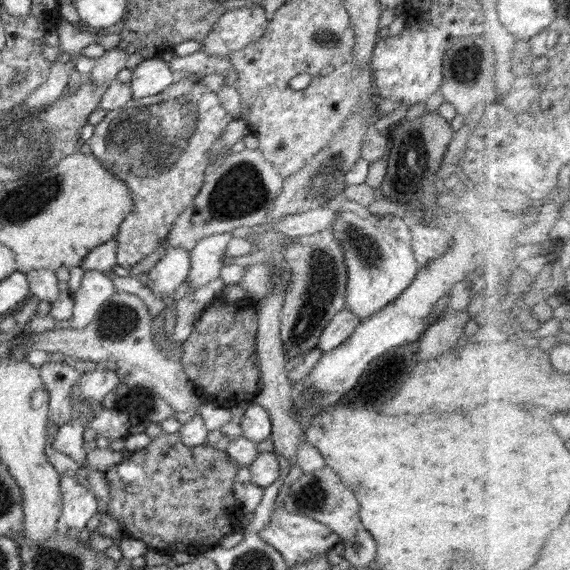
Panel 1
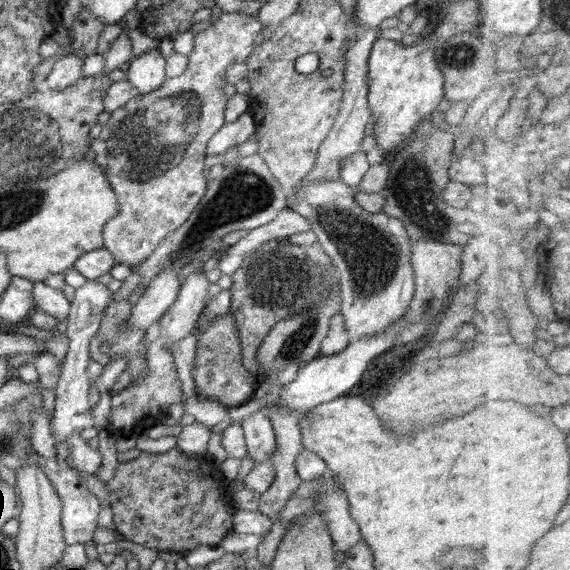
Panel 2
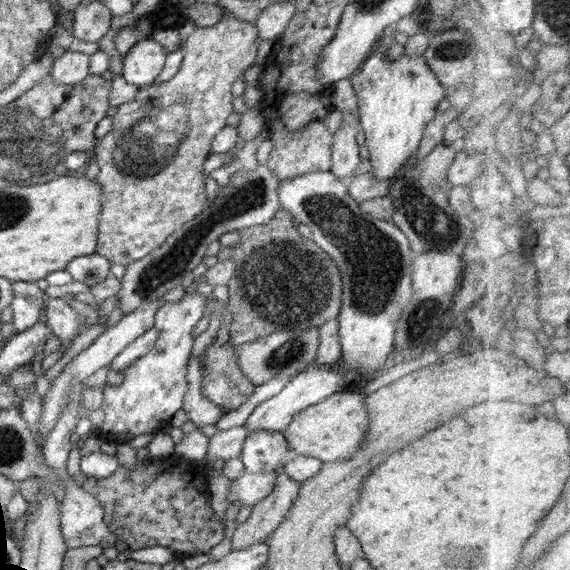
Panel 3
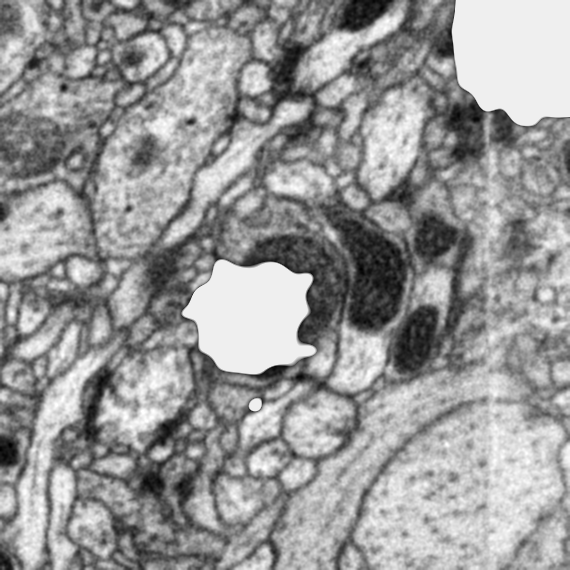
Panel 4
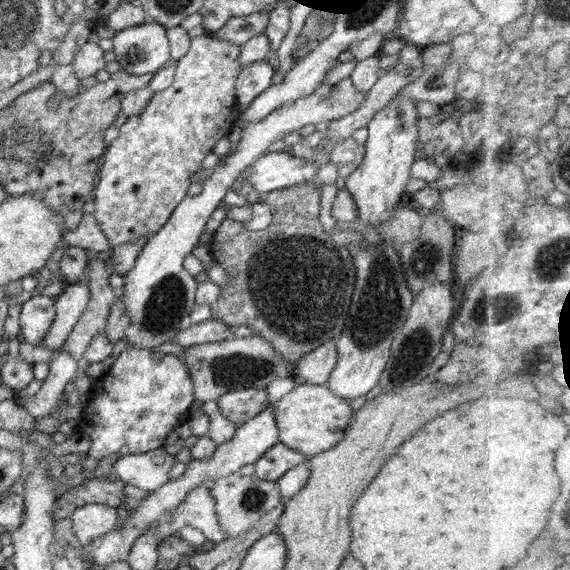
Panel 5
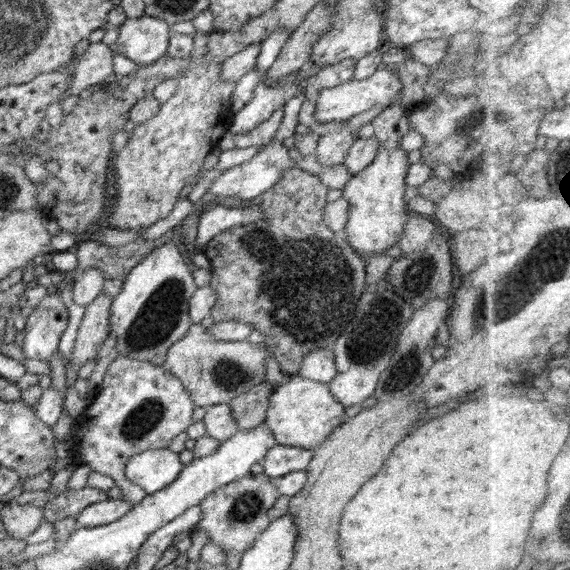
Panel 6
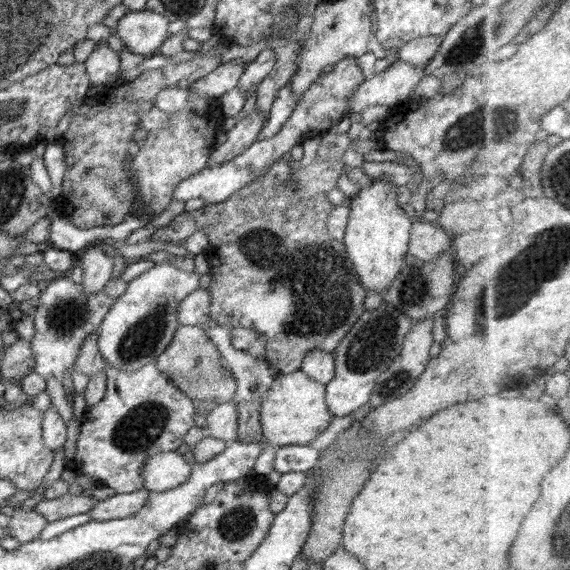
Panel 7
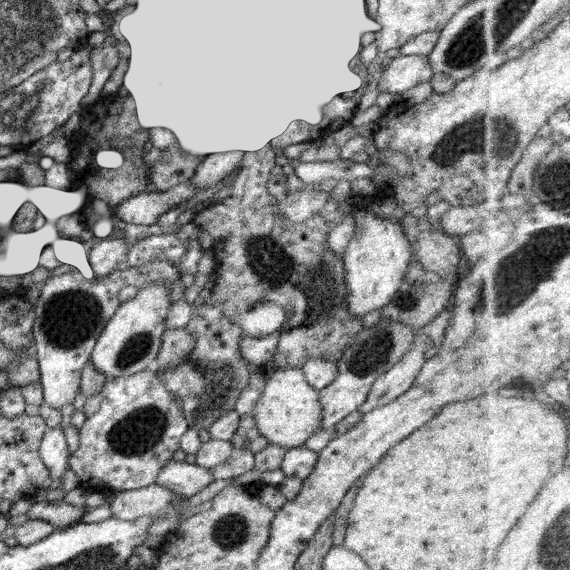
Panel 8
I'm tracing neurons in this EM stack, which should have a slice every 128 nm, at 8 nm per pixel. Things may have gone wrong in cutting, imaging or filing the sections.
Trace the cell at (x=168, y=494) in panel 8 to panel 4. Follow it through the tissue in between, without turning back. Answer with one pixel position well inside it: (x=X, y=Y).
(x=92, y=525)

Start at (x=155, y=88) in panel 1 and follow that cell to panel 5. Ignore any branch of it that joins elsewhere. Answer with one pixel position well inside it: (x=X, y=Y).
(x=142, y=50)

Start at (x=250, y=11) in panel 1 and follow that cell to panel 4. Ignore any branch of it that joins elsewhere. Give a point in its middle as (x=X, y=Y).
(x=143, y=177)

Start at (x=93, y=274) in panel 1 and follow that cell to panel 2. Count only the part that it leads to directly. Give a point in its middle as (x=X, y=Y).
(x=72, y=413)

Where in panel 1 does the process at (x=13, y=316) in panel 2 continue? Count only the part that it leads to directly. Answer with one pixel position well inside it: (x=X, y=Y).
(x=5, y=299)

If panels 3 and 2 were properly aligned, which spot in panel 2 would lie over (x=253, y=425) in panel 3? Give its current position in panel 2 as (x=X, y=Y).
(x=253, y=425)

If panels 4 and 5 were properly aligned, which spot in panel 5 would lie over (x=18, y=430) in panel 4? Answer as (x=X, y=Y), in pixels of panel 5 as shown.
(x=18, y=430)

